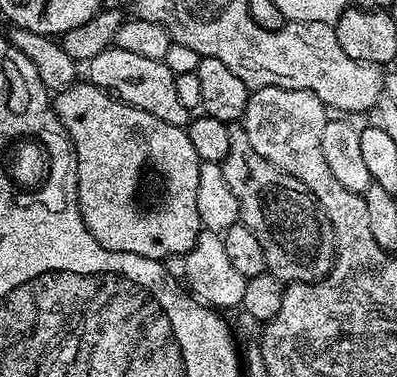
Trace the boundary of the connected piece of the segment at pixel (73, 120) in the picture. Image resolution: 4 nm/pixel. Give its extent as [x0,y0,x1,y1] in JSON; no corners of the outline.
[54,80,202,260]

